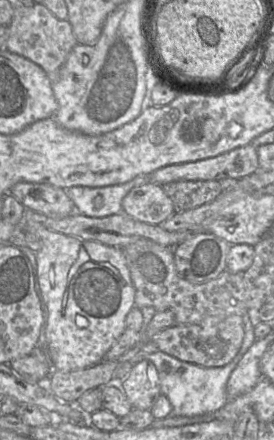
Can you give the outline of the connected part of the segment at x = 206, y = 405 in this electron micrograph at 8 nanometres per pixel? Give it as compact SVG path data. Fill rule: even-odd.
M245 317L245 329L242 345L231 362L222 367L204 368L191 363L180 361L166 353L157 351L152 354L139 352L133 356L129 363L133 366L141 361L149 361L154 364L158 372L161 385L160 395L168 398L174 416L193 417L210 415L222 408L228 401L226 386L231 372L235 369L239 360L255 342L253 326Z

